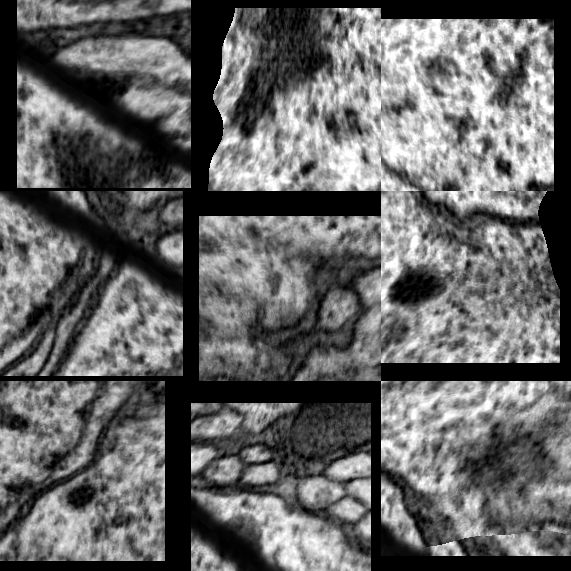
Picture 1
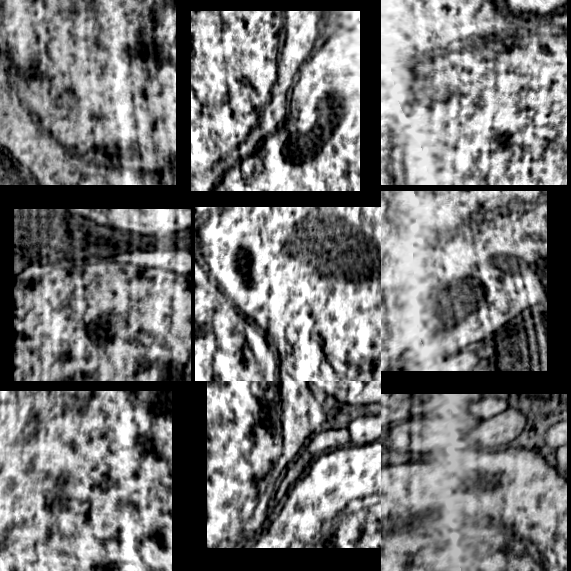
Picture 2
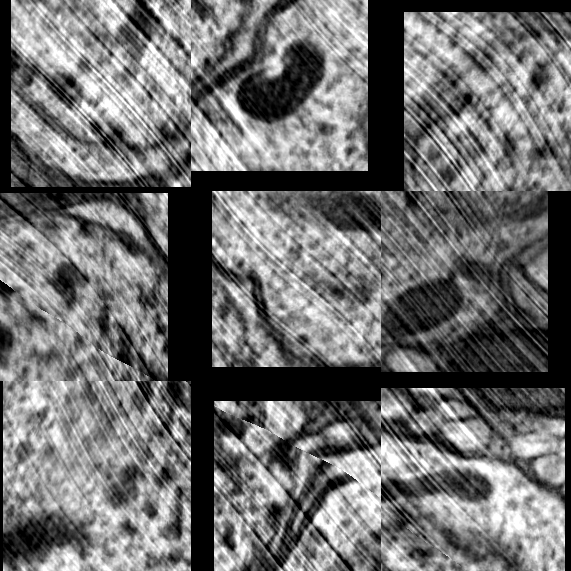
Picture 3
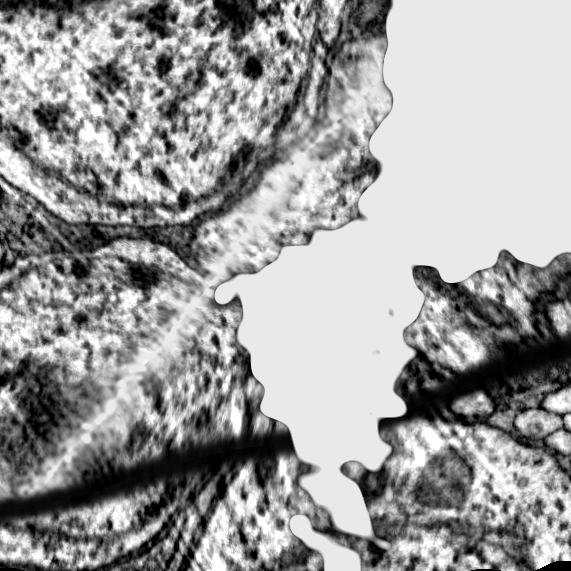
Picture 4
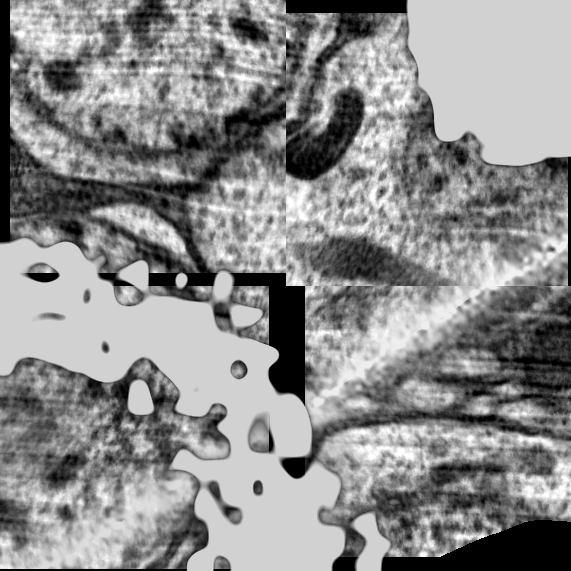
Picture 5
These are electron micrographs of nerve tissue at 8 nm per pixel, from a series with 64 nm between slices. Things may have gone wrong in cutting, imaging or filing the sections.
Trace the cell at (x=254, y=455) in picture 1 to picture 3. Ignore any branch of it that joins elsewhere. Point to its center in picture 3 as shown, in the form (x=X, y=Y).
(x=452, y=410)

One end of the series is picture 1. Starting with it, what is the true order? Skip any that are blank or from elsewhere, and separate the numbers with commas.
1, 4, 5, 3, 2

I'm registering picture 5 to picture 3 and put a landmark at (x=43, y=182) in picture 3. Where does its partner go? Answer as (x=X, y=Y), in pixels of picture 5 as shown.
(x=31, y=179)

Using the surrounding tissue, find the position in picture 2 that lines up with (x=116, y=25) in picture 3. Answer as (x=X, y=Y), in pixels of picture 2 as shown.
(x=123, y=40)

